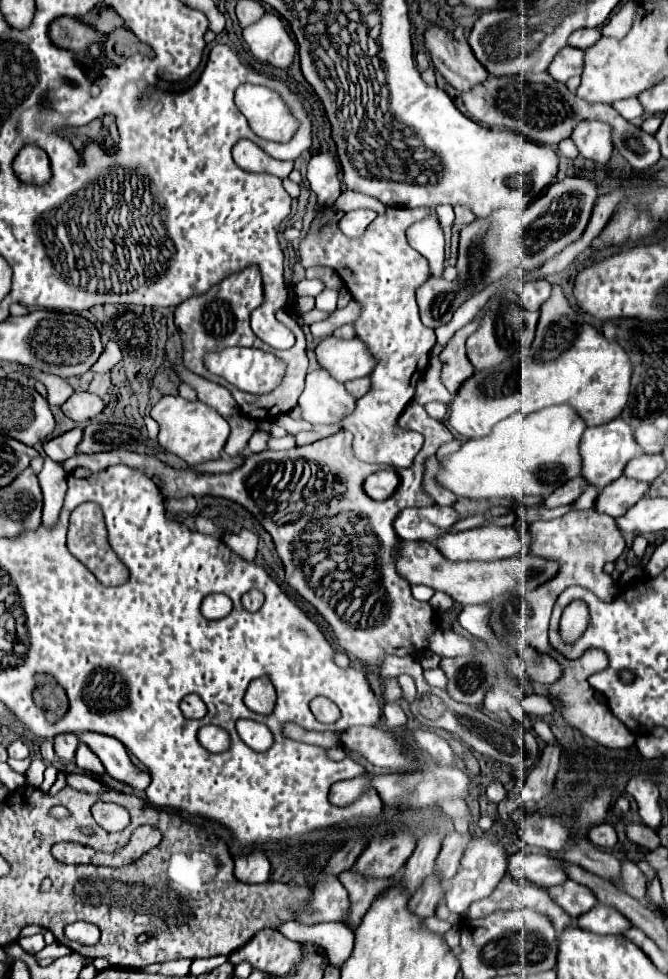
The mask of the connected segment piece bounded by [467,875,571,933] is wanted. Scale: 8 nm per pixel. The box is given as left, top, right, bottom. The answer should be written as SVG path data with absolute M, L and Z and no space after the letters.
M511 875L501 879L501 883L495 887L493 895L489 895L481 901L475 901L467 911L467 919L485 917L485 915L489 915L493 911L501 911L501 909L521 909L521 907L537 909L539 913L549 915L557 933L561 933L561 929L565 929L565 925L571 925L571 917L549 897L547 889L537 887L533 883L515 881Z

